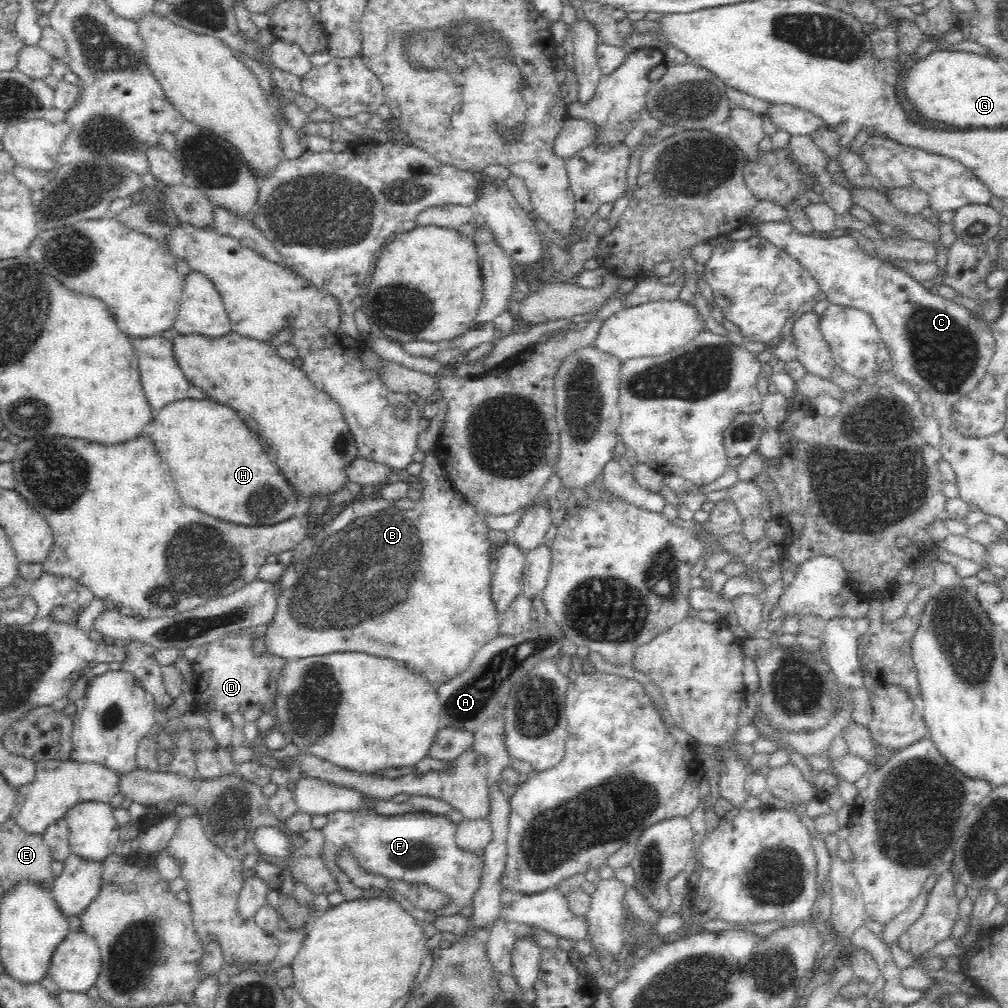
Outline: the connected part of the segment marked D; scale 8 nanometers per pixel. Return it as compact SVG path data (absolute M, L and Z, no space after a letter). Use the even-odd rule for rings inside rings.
M266 625L256 629L243 629L242 632L225 636L217 641L198 647L198 656L192 663L194 670L190 691L194 702L198 702L202 712L224 713L245 712L261 702L265 710L276 698L276 678L286 660L268 652L257 657L251 651L251 638L262 637Z

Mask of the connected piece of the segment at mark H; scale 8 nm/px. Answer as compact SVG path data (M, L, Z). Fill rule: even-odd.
M182 399L168 403L155 416L154 422L146 426L143 434L156 444L160 456L168 462L174 484L186 506L244 526L270 526L294 517L296 497L292 494L292 488L276 464L270 462L270 456L264 452L256 434L248 430L248 426L240 420L242 416L232 407L211 399Z

